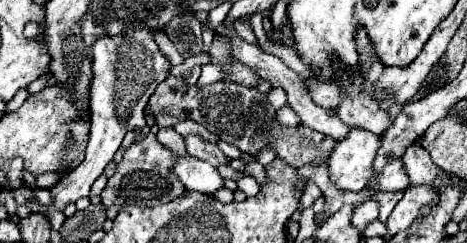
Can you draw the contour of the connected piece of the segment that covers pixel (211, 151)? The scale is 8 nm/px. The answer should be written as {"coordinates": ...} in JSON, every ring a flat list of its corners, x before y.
{"coordinates":[[187,136,185,138,187,144,187,152,199,160,209,162,211,166,221,166,221,164,229,164,229,158,217,148,217,144,211,142,203,142,199,136]]}

